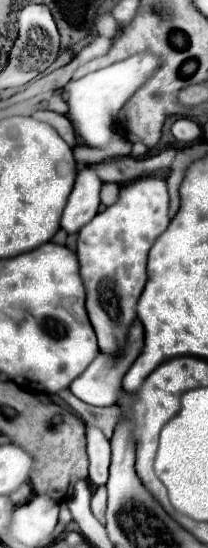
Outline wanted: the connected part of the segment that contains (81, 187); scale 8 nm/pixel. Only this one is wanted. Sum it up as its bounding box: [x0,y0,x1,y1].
[60,168,102,234]

